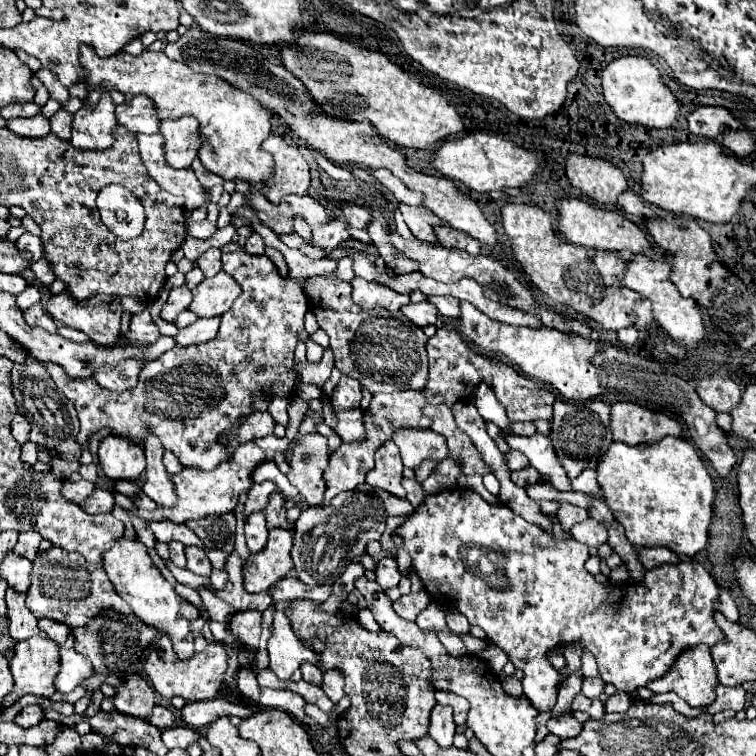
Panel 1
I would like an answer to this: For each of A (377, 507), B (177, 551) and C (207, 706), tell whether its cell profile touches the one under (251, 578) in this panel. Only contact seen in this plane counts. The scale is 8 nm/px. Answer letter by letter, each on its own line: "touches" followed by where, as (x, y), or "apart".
A: touches (291, 550)
B: apart
C: apart

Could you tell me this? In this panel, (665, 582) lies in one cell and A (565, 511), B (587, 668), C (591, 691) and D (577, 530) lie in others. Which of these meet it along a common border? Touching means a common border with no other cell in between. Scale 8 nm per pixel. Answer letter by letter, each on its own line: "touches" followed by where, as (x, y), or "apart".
A: touches (560, 522)
B: touches (596, 660)
C: touches (601, 679)
D: touches (578, 541)

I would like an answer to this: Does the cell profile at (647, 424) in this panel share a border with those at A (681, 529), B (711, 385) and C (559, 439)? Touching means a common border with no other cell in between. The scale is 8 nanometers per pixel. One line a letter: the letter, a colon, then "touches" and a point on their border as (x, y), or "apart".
A: touches (648, 442)
B: apart
C: touches (609, 424)

